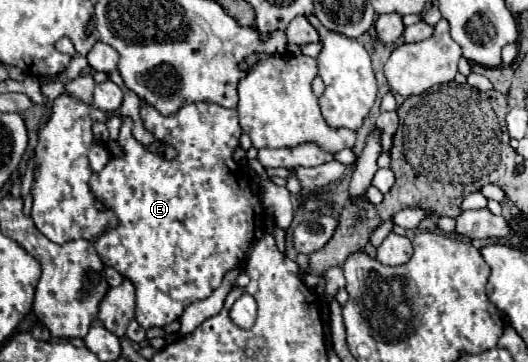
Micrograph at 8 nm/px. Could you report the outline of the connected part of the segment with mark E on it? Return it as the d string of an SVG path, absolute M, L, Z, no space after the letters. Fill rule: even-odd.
M141 102L141 112L139 112L139 114L141 114L141 118L143 118L145 128L147 128L149 132L153 132L155 140L165 142L165 144L169 144L169 146L175 146L177 158L175 158L175 160L167 160L163 154L157 154L157 152L147 150L147 148L145 148L141 142L137 142L137 140L133 138L133 134L131 134L133 120L131 120L131 118L123 118L123 126L121 126L119 140L117 140L117 144L121 146L123 154L121 154L121 156L113 156L113 158L105 164L105 168L103 168L101 172L93 174L91 180L89 180L89 188L91 188L93 196L95 196L97 200L101 200L101 204L105 206L105 210L111 210L111 212L117 216L117 220L119 220L119 224L117 224L115 228L107 228L101 236L97 236L97 238L93 240L93 246L95 246L95 250L97 250L97 254L101 256L101 260L103 260L105 266L115 268L123 278L127 278L127 280L133 282L135 292L137 292L135 320L147 330L147 328L153 328L153 326L161 326L161 328L163 328L163 326L167 326L167 324L179 320L181 314L185 312L185 308L187 308L189 304L193 304L193 302L197 302L197 300L205 300L205 298L221 284L223 276L225 276L229 270L233 270L235 266L239 266L241 260L247 260L247 258L249 258L249 252L253 250L253 246L257 244L257 240L265 234L265 210L263 210L263 204L261 204L259 194L255 192L255 184L253 184L253 180L251 180L249 170L233 160L233 152L239 148L239 138L241 138L241 134L243 134L243 132L241 132L241 126L239 126L239 120L237 120L237 110L235 110L235 108L221 108L219 104L195 102L195 104L185 104L185 106L181 106L181 108L179 108L175 114L171 114L171 116L163 116L163 114L157 112L151 104Z

